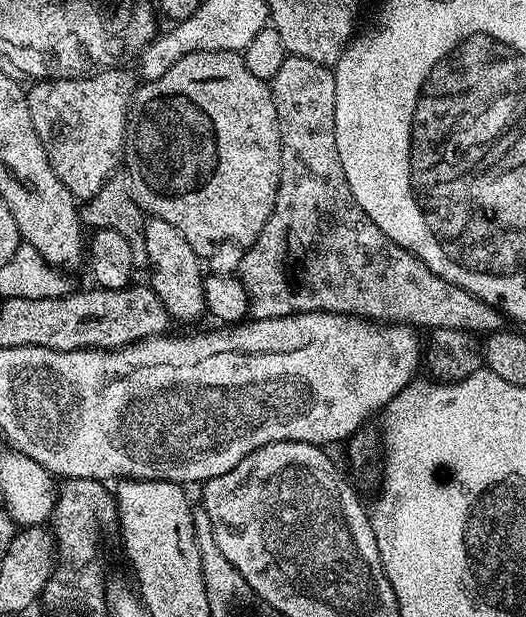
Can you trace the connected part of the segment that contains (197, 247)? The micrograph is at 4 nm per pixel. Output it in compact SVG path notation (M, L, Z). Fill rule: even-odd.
M240 52L236 53L192 53L167 75L159 75L159 79L144 82L134 92L133 104L129 107L129 122L125 128L125 152L123 154L124 168L129 168L127 180L133 190L133 197L141 209L149 217L167 219L171 227L175 227L191 243L191 247L196 251L197 256L205 259L216 245L221 245L224 241L234 241L240 247L248 247L263 231L271 211L275 207L275 199L279 191L281 182L281 132L279 131L279 119L275 111L275 99L273 98L272 88L263 79L255 79L251 71L247 71L247 63Z

